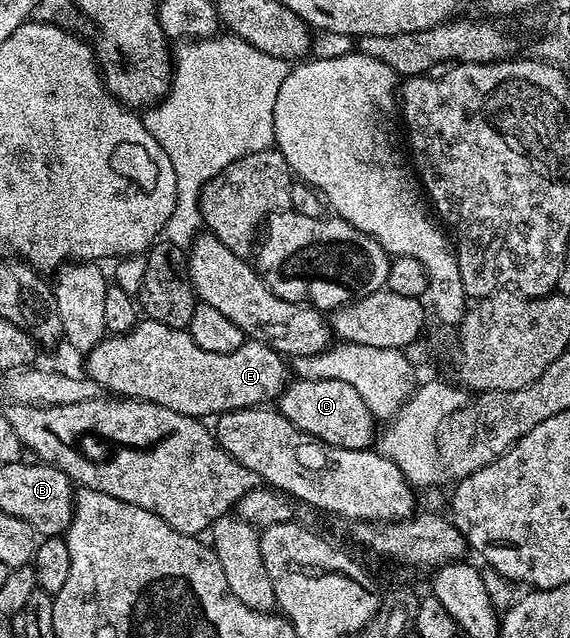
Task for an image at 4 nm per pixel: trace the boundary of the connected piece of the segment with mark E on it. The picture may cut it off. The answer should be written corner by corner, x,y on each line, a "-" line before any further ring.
149,320
139,321
127,334
103,338
96,344
96,348
85,355
84,362
85,377
97,382
103,391
123,398
136,398
140,402
155,402
164,408
172,408
172,412
180,412
199,420
209,419
209,414
217,416
226,414
229,410
246,410
250,406
273,403
282,397
282,391
288,385
287,359
277,354
271,346
247,340
243,346
236,348
236,352
208,352
200,348
196,340
192,340
189,329
168,328
168,324

